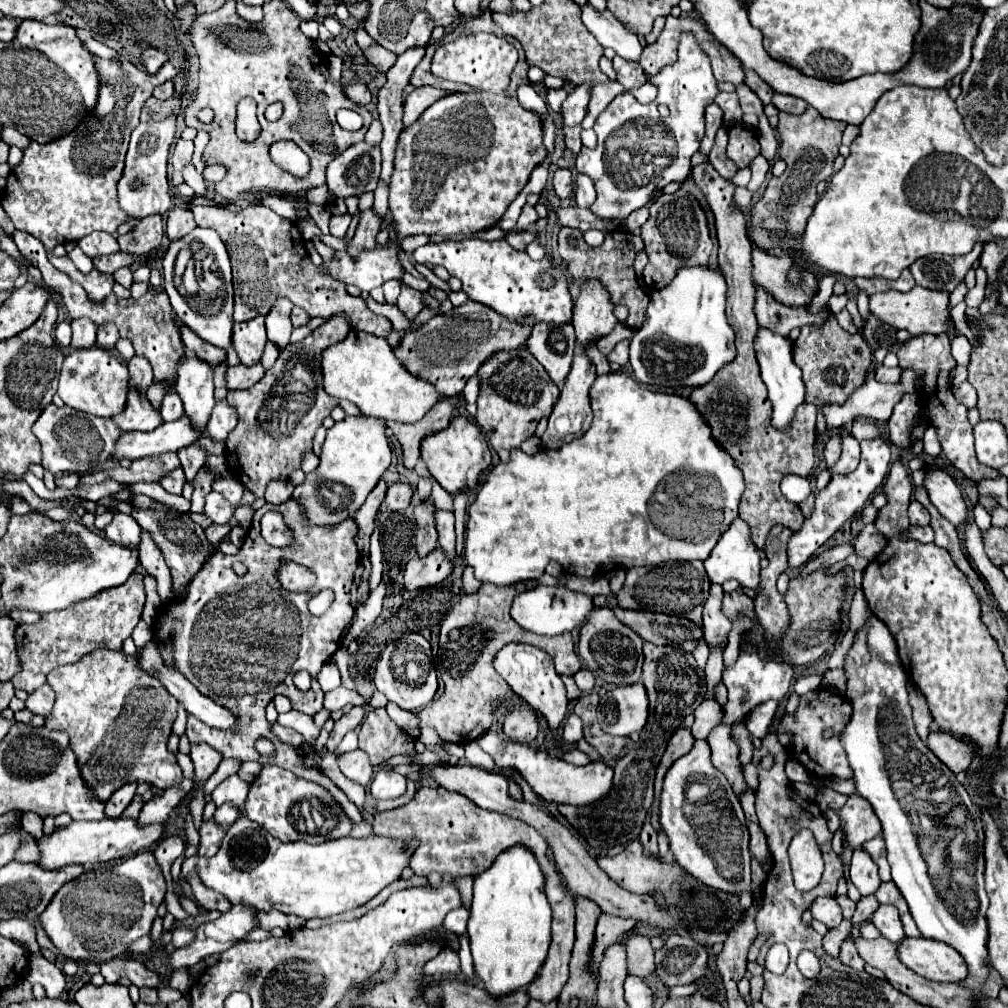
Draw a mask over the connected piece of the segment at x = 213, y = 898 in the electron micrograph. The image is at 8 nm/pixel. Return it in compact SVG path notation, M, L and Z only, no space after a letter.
M190 874L190 876L188 876L188 882L190 882L190 886L192 886L192 894L194 894L196 902L198 902L204 910L208 910L208 912L218 910L218 912L222 914L222 912L228 912L228 910L232 908L232 904L228 902L226 896L214 892L214 890L204 888L202 882L200 882L200 878L198 878L196 874Z

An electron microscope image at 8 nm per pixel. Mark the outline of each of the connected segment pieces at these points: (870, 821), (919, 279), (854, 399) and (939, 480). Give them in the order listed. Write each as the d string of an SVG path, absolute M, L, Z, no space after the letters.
M856 794L848 798L848 802L838 814L840 814L840 820L844 822L842 830L846 832L846 842L852 848L860 848L860 844L880 834L880 824L876 814L872 812L870 804Z
M974 244L972 252L968 252L966 256L940 256L940 254L926 256L922 260L916 260L910 266L910 272L918 286L952 292L964 280L966 272L980 258L980 254L982 244Z
M902 368L902 382L882 384L874 378L866 380L842 406L826 406L824 416L828 428L842 428L856 416L872 420L888 420L894 406L906 394L918 394L918 376L910 368Z
M936 470L924 478L924 484L926 484L932 504L938 508L940 514L946 520L950 520L956 528L966 526L966 522L970 518L968 506L966 506L966 500L962 496L962 490L956 484L956 480L948 472Z

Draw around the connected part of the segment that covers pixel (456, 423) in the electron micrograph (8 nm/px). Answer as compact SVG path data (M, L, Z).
M454 416L454 420L450 420L448 428L444 428L442 432L434 432L434 436L426 436L426 440L422 440L420 452L428 466L428 472L450 494L472 490L478 482L480 472L486 470L492 462L492 454L490 454L486 436L482 436L480 428L474 422L470 422L466 416Z

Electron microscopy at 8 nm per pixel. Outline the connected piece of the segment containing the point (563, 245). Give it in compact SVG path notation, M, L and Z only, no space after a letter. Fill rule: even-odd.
M562 226L560 236L558 236L558 252L562 256L562 260L568 266L568 272L574 280L598 280L610 294L612 304L622 304L628 308L628 318L626 318L626 326L632 330L638 330L644 322L644 314L648 308L648 294L640 288L636 272L634 272L634 258L644 250L642 238L638 234L626 232L626 230L614 230L610 234L606 234L604 244L602 246L590 246L584 242L584 236L578 228L568 228ZM568 236L576 236L578 238L578 248L570 248L566 238Z

